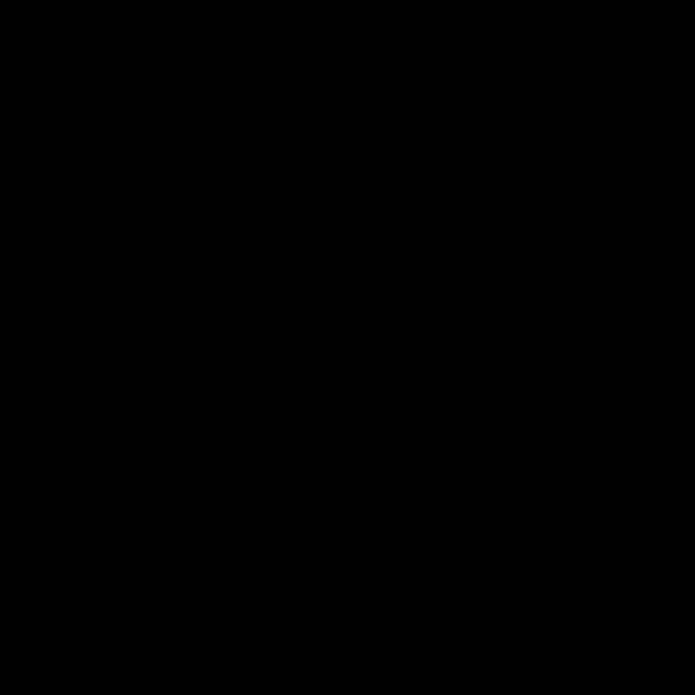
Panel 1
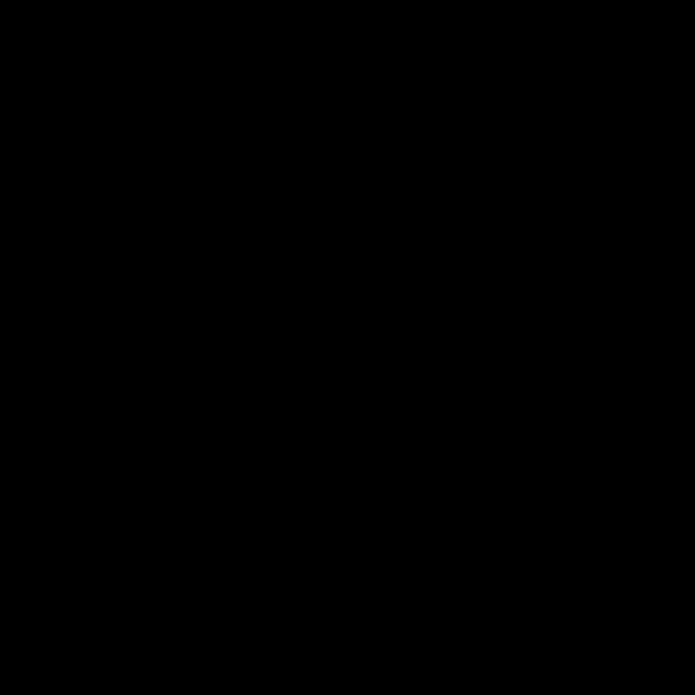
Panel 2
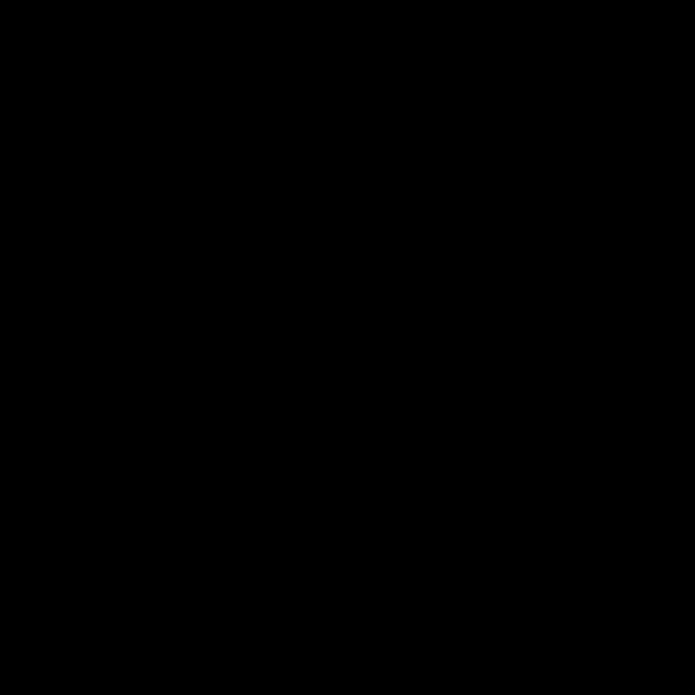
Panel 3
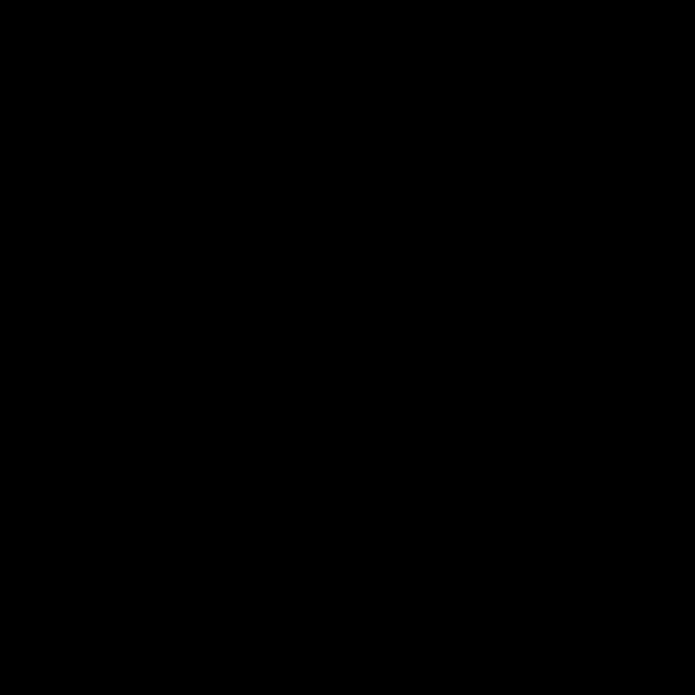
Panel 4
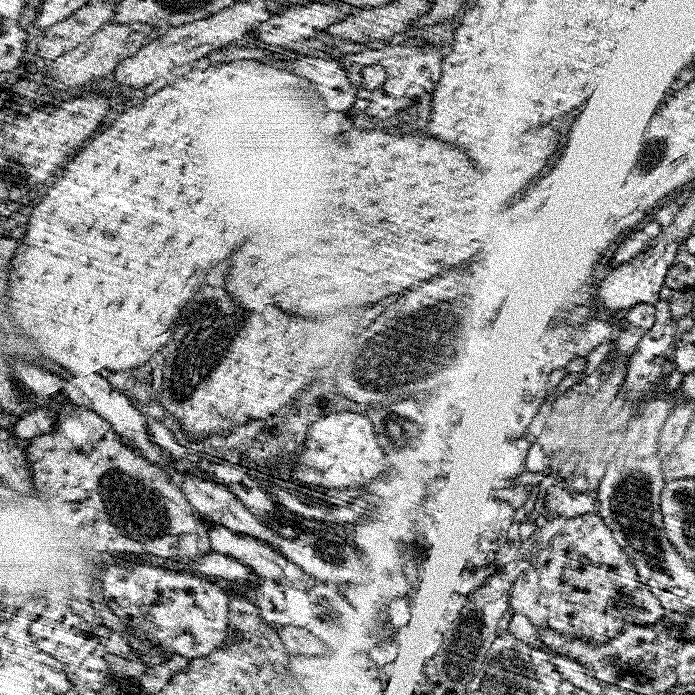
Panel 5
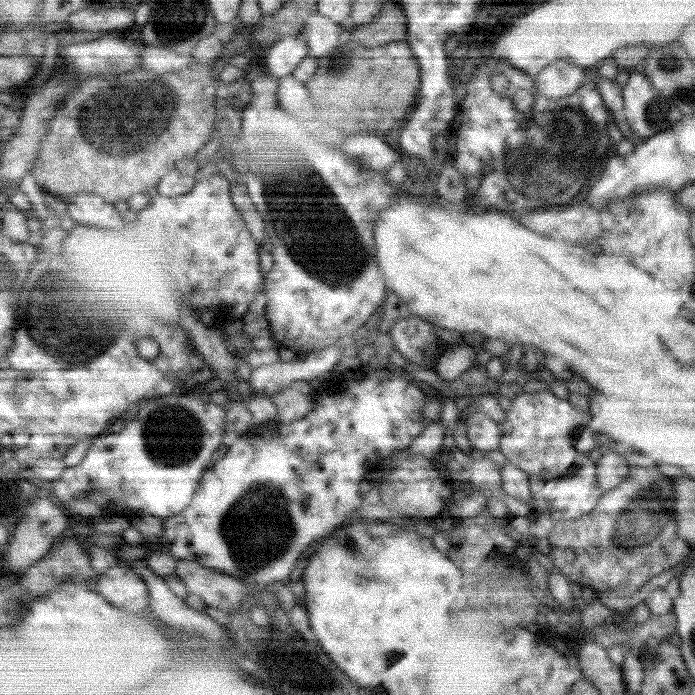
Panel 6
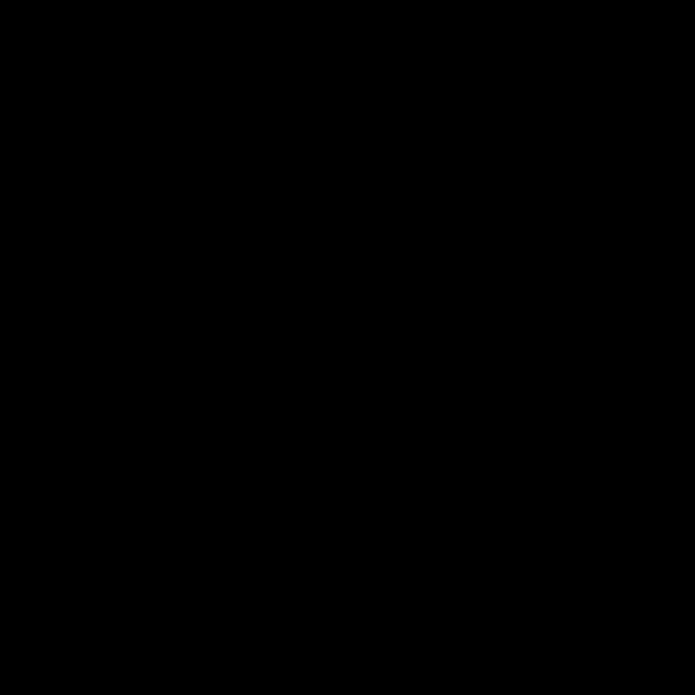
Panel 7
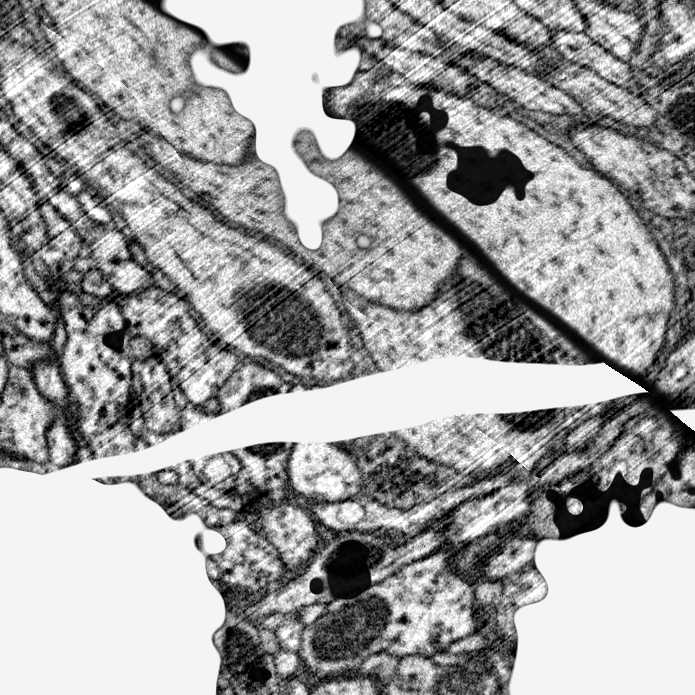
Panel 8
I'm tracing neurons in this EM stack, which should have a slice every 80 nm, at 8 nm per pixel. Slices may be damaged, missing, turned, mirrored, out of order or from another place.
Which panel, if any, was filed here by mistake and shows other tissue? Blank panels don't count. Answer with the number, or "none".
6

